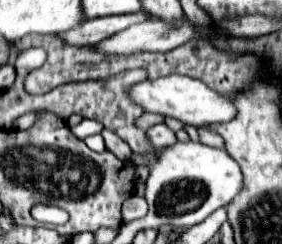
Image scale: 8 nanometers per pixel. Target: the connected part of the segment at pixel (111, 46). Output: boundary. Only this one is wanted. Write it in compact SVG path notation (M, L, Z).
M146 20L94 44L92 48L102 54L116 56L128 56L136 52L168 52L188 42L190 38L196 38L196 34L188 20L184 20L180 28L172 28L162 20Z

